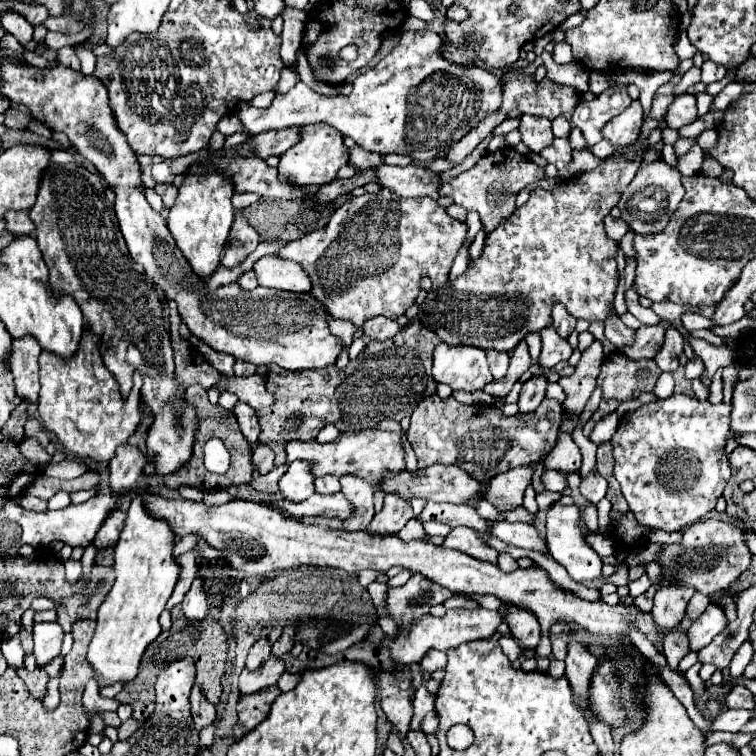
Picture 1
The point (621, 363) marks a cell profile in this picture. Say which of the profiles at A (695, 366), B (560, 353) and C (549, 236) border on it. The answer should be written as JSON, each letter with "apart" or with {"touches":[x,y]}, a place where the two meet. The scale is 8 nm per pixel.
{"A":"apart","B":"apart","C":"apart"}

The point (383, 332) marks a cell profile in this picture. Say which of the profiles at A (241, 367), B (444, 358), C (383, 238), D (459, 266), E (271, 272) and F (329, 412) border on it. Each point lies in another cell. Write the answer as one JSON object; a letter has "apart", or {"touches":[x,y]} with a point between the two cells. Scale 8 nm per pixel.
{"A":"apart","B":"apart","C":{"touches":[378,315]},"D":"apart","E":"apart","F":{"touches":[387,338]}}

